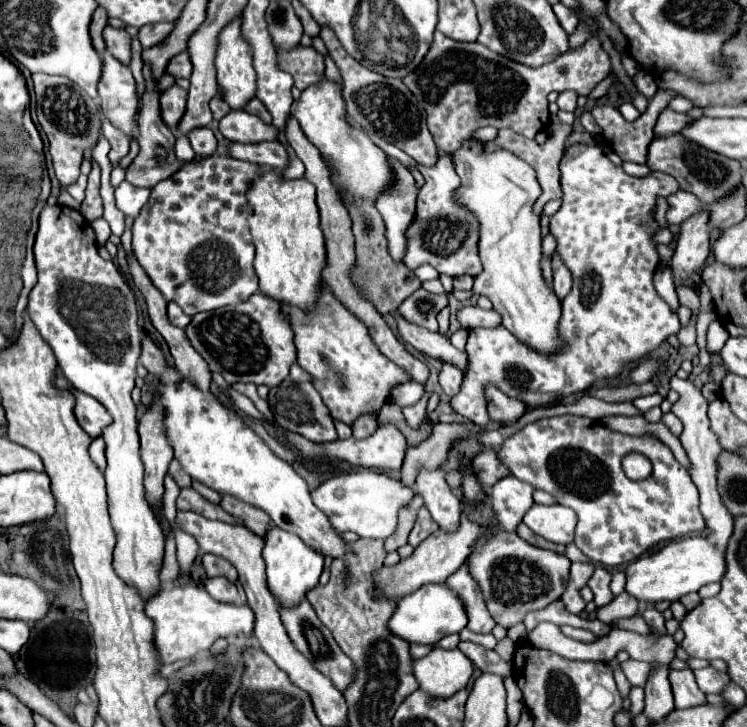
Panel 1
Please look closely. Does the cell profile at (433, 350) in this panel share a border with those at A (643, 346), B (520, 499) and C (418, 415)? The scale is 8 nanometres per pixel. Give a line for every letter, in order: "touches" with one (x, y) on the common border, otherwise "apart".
A: touches (467, 361)
B: apart
C: apart

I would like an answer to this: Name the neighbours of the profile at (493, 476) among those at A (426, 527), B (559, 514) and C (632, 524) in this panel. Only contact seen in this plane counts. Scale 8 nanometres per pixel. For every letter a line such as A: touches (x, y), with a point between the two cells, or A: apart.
A: apart
B: apart
C: touches (501, 462)

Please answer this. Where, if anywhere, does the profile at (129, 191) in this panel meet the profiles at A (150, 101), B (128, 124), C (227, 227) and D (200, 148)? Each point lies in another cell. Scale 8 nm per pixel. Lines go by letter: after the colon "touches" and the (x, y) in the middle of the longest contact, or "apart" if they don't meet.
A: touches (136, 185)
B: apart
C: touches (145, 204)
D: apart

